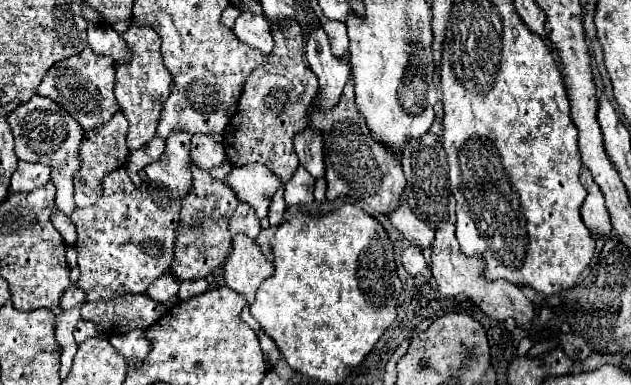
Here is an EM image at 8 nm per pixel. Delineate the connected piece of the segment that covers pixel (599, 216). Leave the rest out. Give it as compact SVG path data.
M583 167L583 171L581 171L581 183L587 189L587 197L585 197L583 207L581 207L583 223L593 233L609 235L611 233L611 219L609 219L609 213L605 207L605 197L601 193L599 185L593 181L593 175L587 167Z

